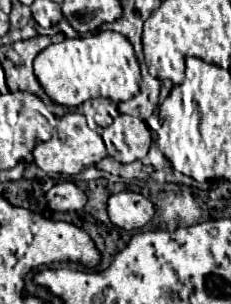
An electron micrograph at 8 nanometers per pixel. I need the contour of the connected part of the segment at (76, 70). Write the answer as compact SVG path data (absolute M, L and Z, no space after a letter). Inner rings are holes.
M103 31L91 37L77 37L65 39L61 43L53 43L33 63L35 77L49 95L51 101L65 105L65 107L79 107L87 99L107 97L115 103L127 101L139 93L139 63L135 51L127 37L115 31Z

